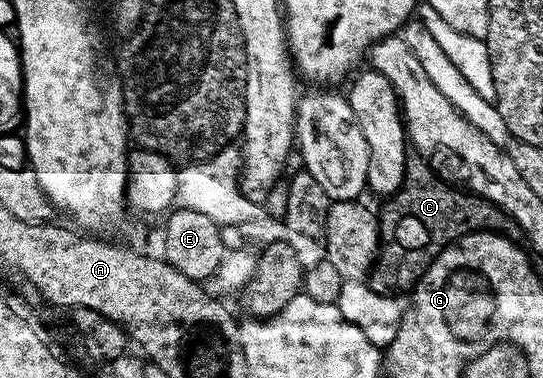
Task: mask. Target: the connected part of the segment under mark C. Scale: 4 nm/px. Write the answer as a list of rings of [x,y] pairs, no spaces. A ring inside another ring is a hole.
[[[418,153],[408,154],[401,185],[394,195],[384,202],[387,204],[383,207],[383,215],[381,211],[378,216],[381,242],[365,282],[368,287],[382,295],[398,296],[400,294],[399,291],[410,292],[415,284],[418,283],[420,277],[427,272],[431,262],[445,248],[450,247],[456,239],[462,239],[463,236],[472,234],[473,229],[490,228],[492,232],[502,233],[512,241],[519,241],[524,238],[522,229],[497,204],[491,203],[487,199],[481,199],[478,195],[468,193],[466,190],[463,190],[463,192],[458,191],[455,187],[450,187],[445,180],[438,179],[435,176],[434,169],[427,163],[430,162]]]

